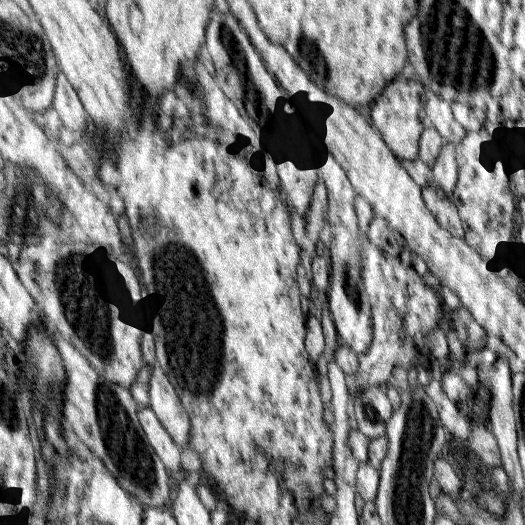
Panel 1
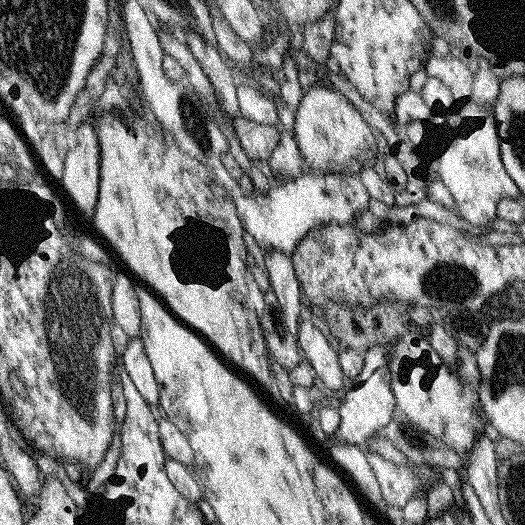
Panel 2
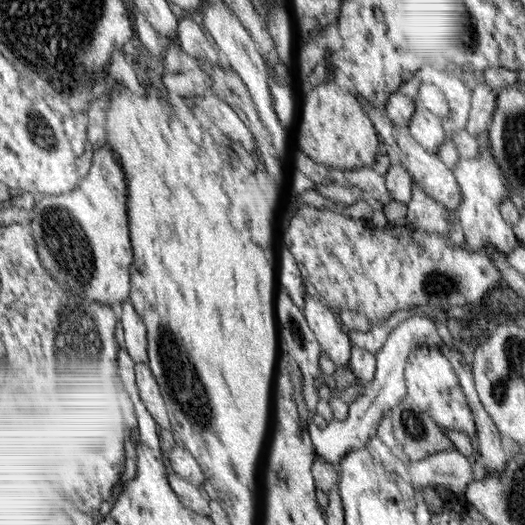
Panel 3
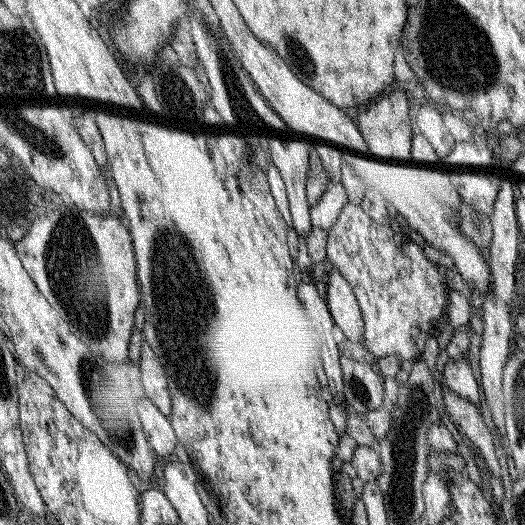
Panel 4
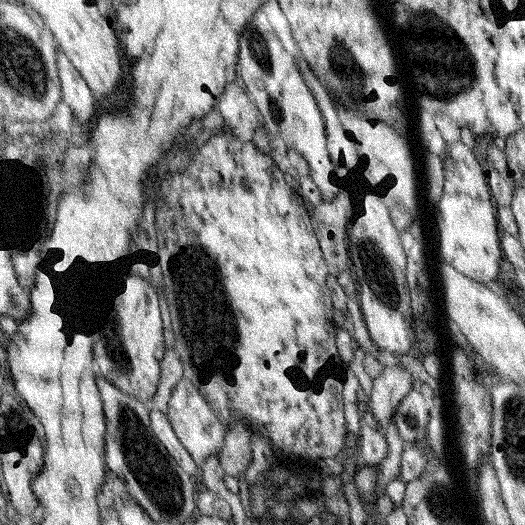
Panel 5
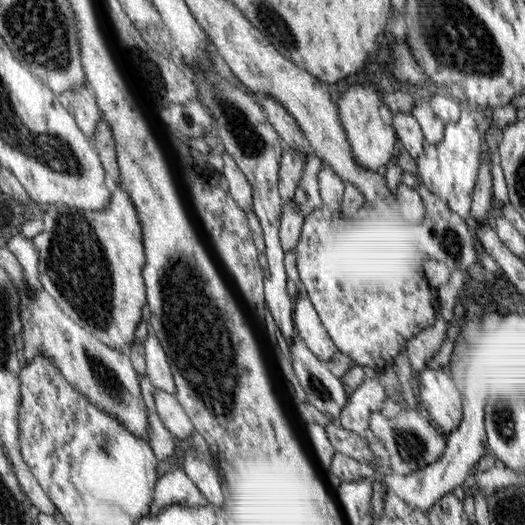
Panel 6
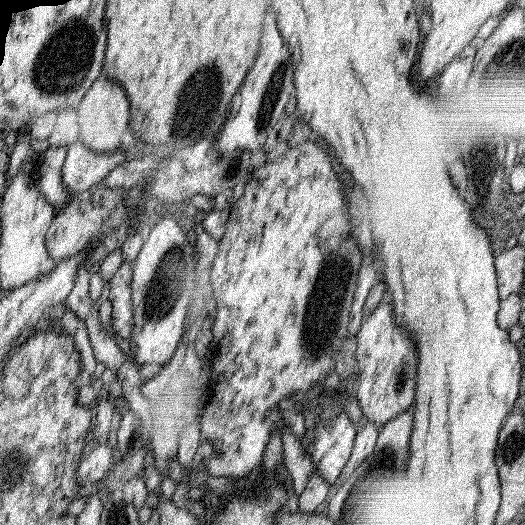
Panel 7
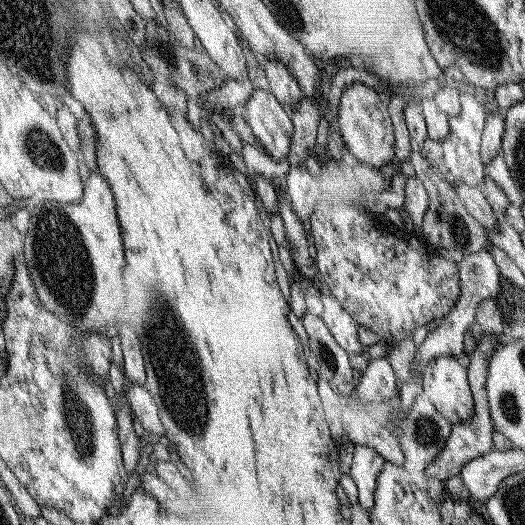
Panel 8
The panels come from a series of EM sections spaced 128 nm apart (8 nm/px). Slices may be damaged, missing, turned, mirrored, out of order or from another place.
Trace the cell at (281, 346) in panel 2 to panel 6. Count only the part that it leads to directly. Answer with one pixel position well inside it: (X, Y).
(326, 392)

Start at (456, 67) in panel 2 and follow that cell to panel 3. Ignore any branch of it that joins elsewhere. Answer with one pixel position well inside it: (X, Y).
(458, 93)

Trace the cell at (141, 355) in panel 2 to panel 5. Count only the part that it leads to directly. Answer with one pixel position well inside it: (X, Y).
(163, 428)

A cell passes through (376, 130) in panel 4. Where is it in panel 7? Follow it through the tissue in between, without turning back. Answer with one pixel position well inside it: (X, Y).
(100, 113)

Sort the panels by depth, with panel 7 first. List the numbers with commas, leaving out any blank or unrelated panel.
7, 5, 1, 4, 6, 8, 3, 2

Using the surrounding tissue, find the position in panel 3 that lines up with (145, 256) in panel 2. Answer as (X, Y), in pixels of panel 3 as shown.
(177, 244)

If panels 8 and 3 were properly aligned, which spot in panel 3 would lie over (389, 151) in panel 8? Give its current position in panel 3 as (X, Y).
(376, 151)

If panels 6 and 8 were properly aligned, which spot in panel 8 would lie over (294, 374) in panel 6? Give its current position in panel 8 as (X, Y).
(322, 363)

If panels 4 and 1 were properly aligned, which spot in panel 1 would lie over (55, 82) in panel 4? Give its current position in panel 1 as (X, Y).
(58, 61)

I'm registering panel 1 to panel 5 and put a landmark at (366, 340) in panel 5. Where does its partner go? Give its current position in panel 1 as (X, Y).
(339, 347)

